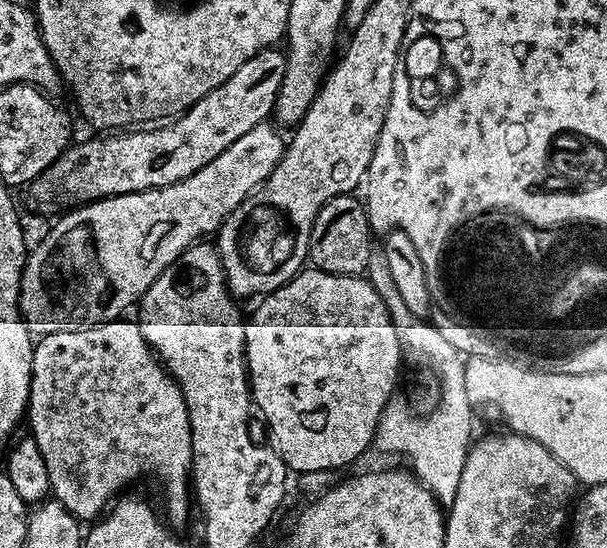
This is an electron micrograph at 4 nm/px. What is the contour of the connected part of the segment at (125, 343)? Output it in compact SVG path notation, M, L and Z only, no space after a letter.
M115 320L112 322L97 322L94 326L86 326L72 332L56 332L41 335L34 345L32 354L32 374L29 380L29 404L27 406L27 423L29 433L40 444L40 453L44 455L44 465L48 467L48 480L50 481L50 493L53 501L59 502L66 511L79 520L94 520L99 517L100 509L111 505L123 493L125 486L133 484L137 478L147 474L150 478L158 478L162 485L162 494L166 497L165 517L169 525L175 531L182 532L186 521L190 518L190 506L192 510L192 428L188 420L188 408L184 404L184 396L176 384L176 380L166 371L166 367L158 361L153 348L144 340L137 321Z

